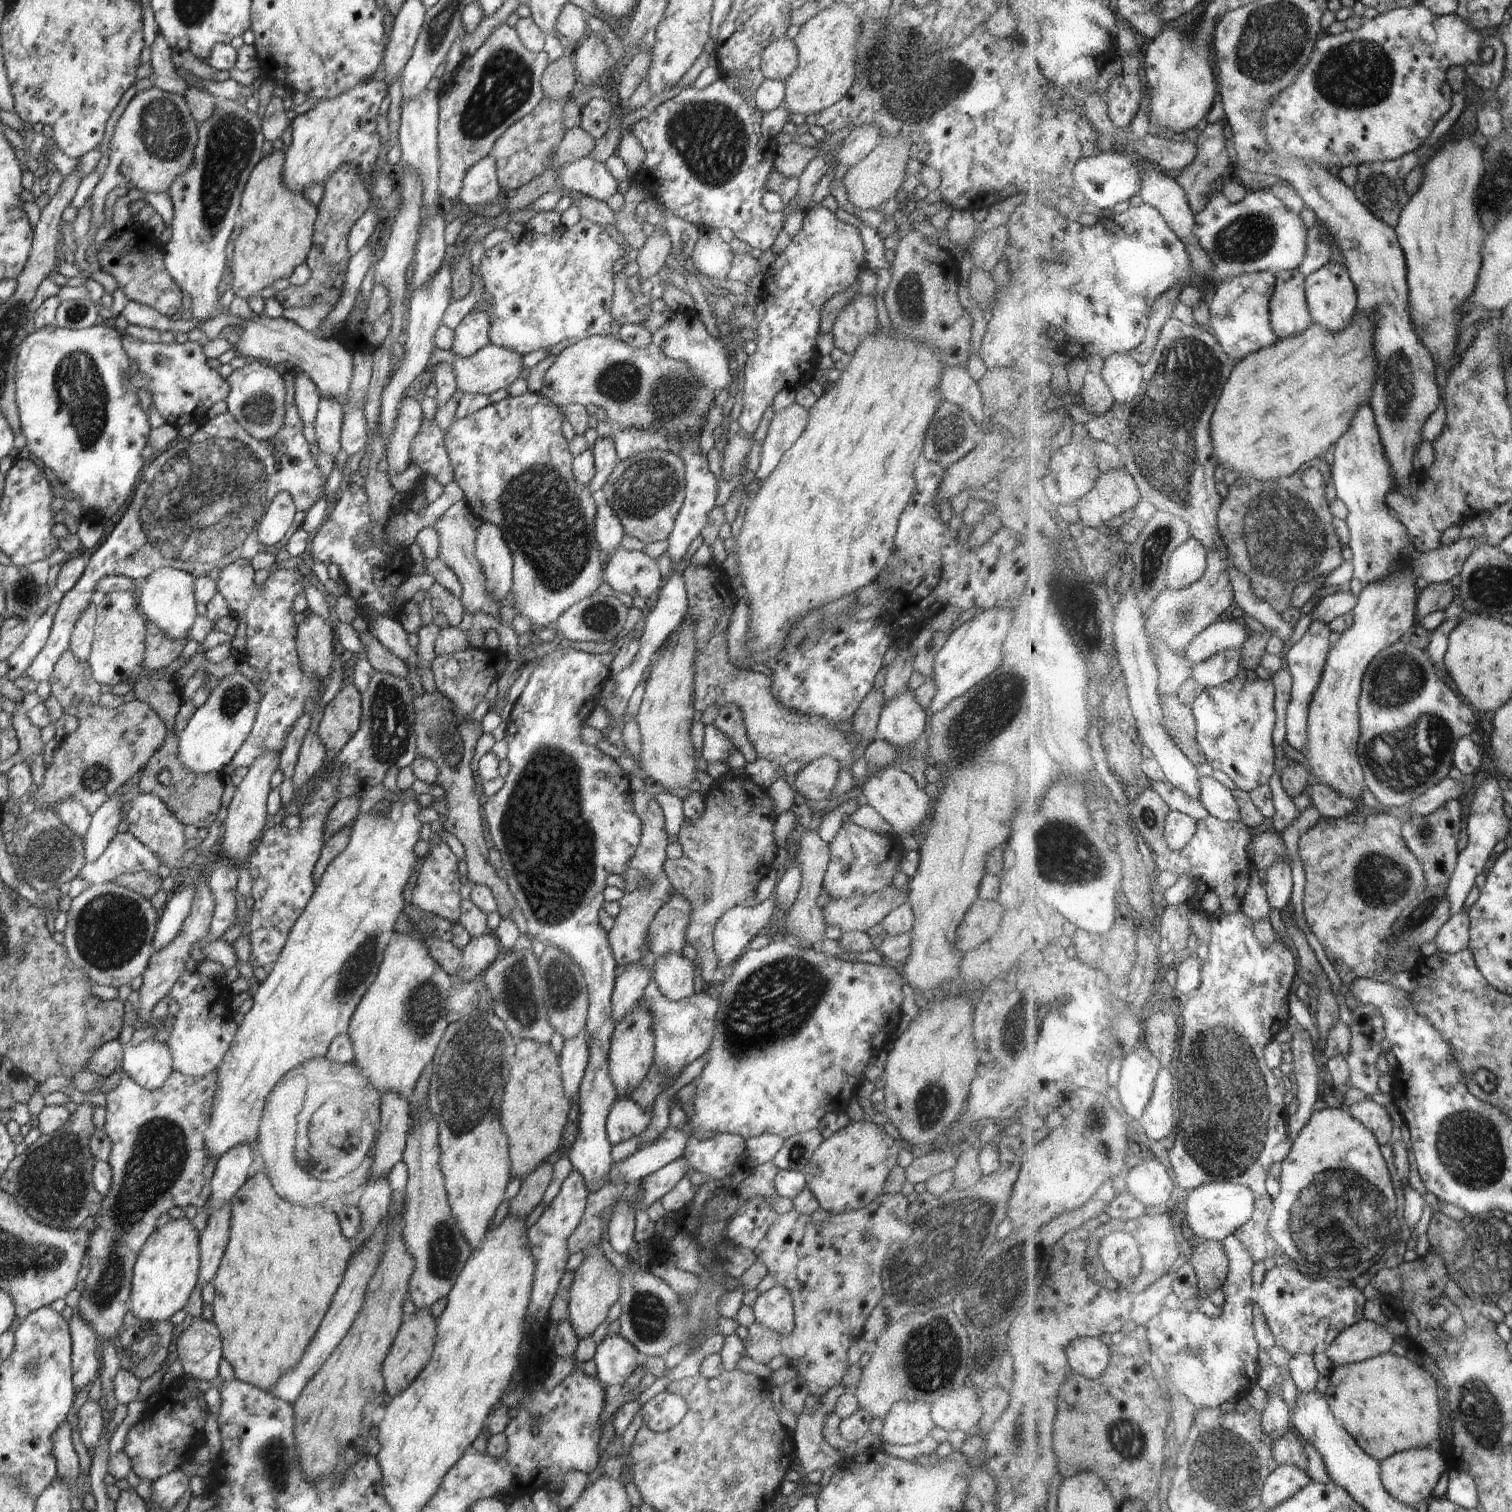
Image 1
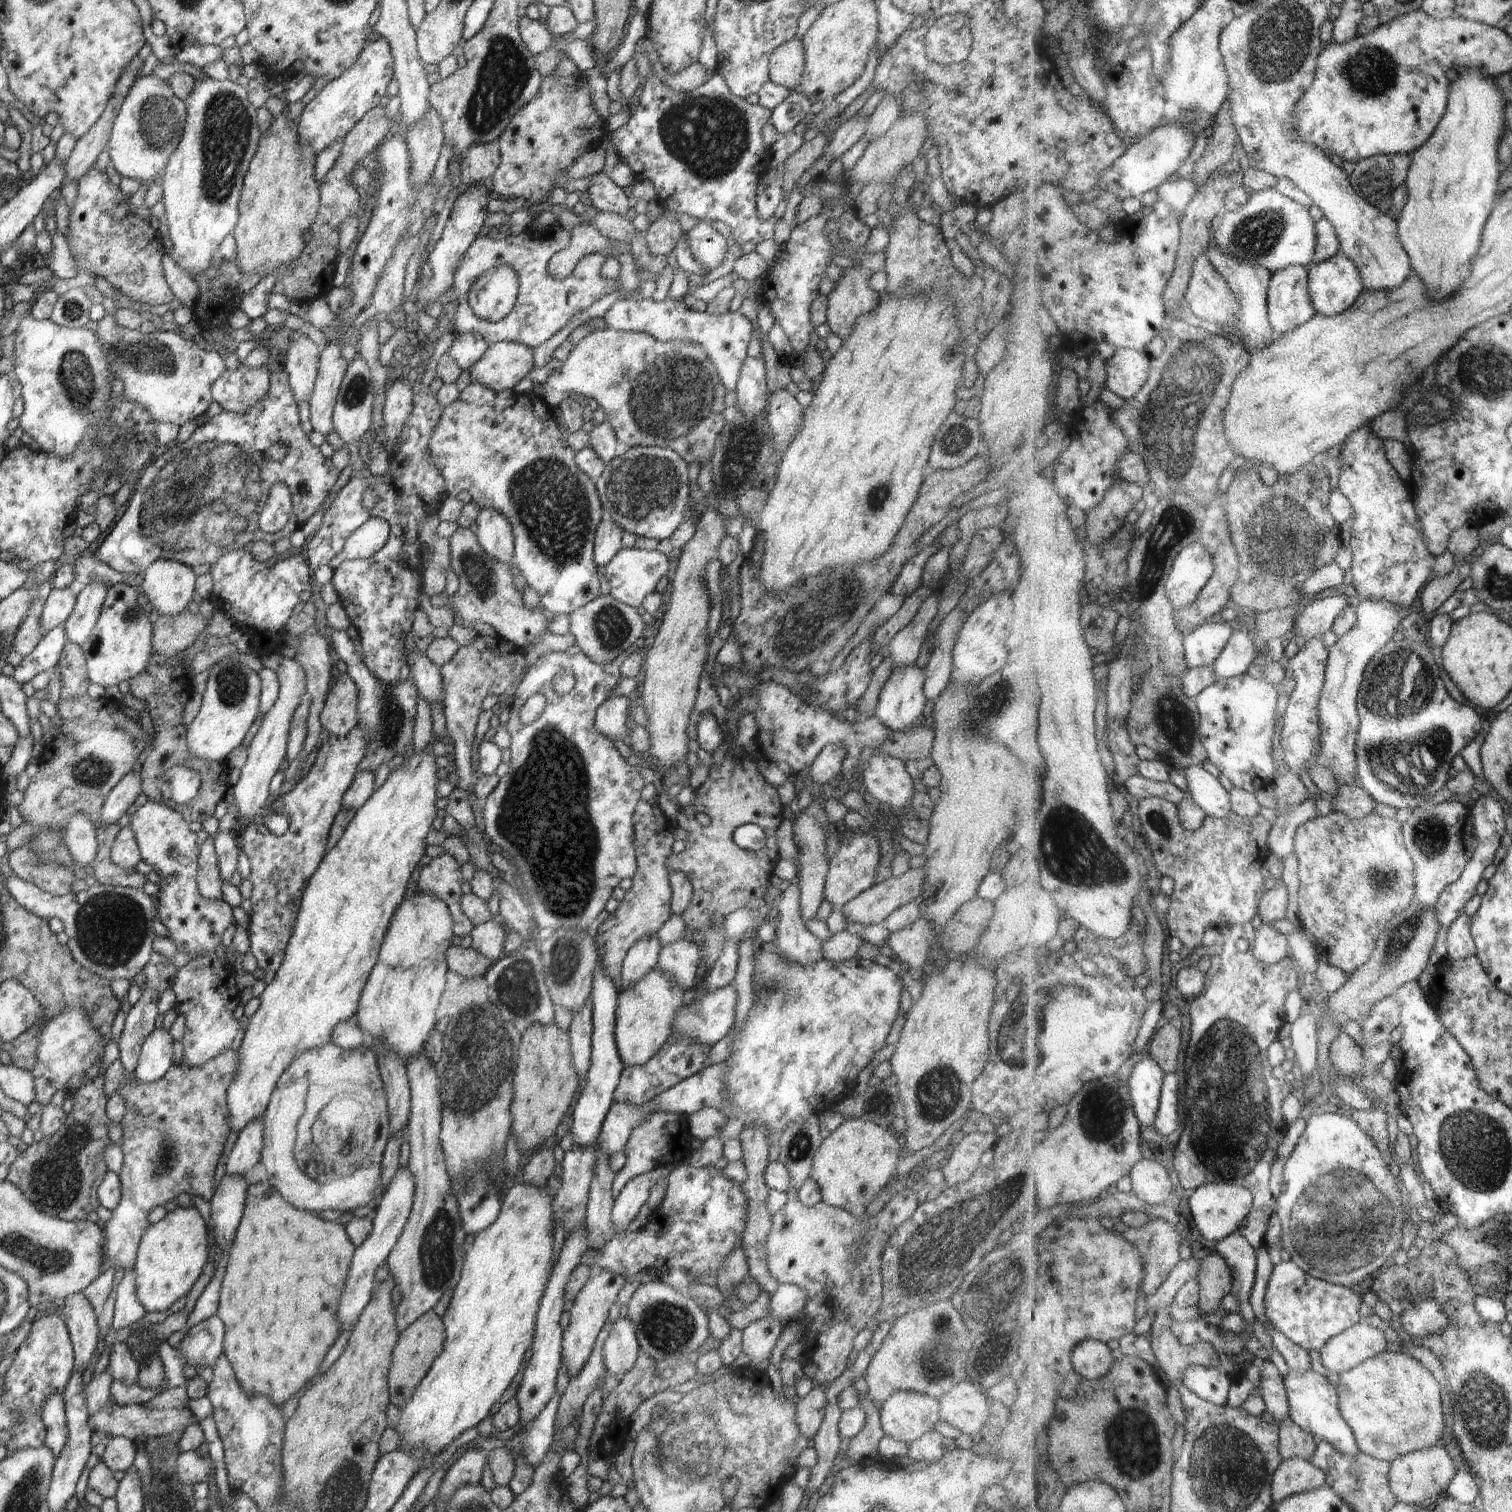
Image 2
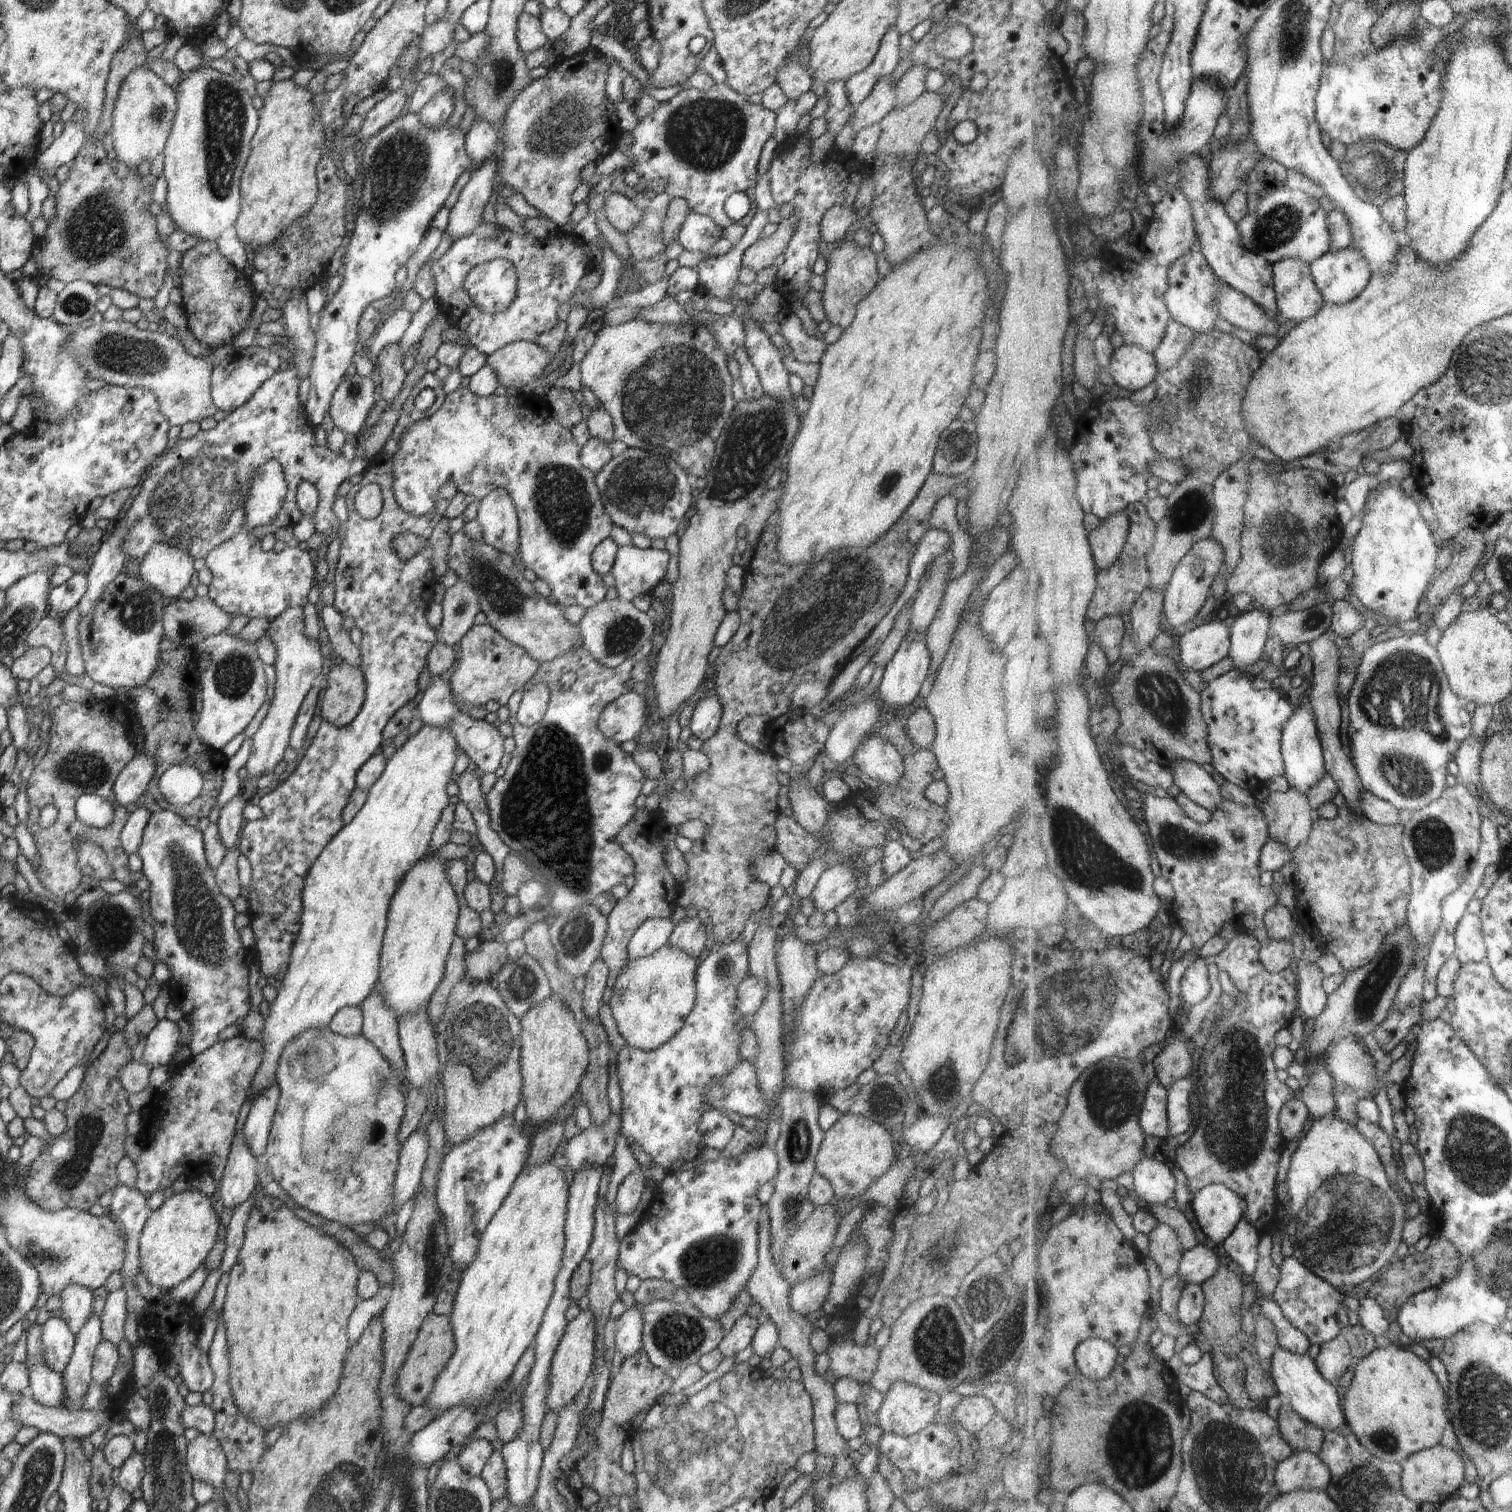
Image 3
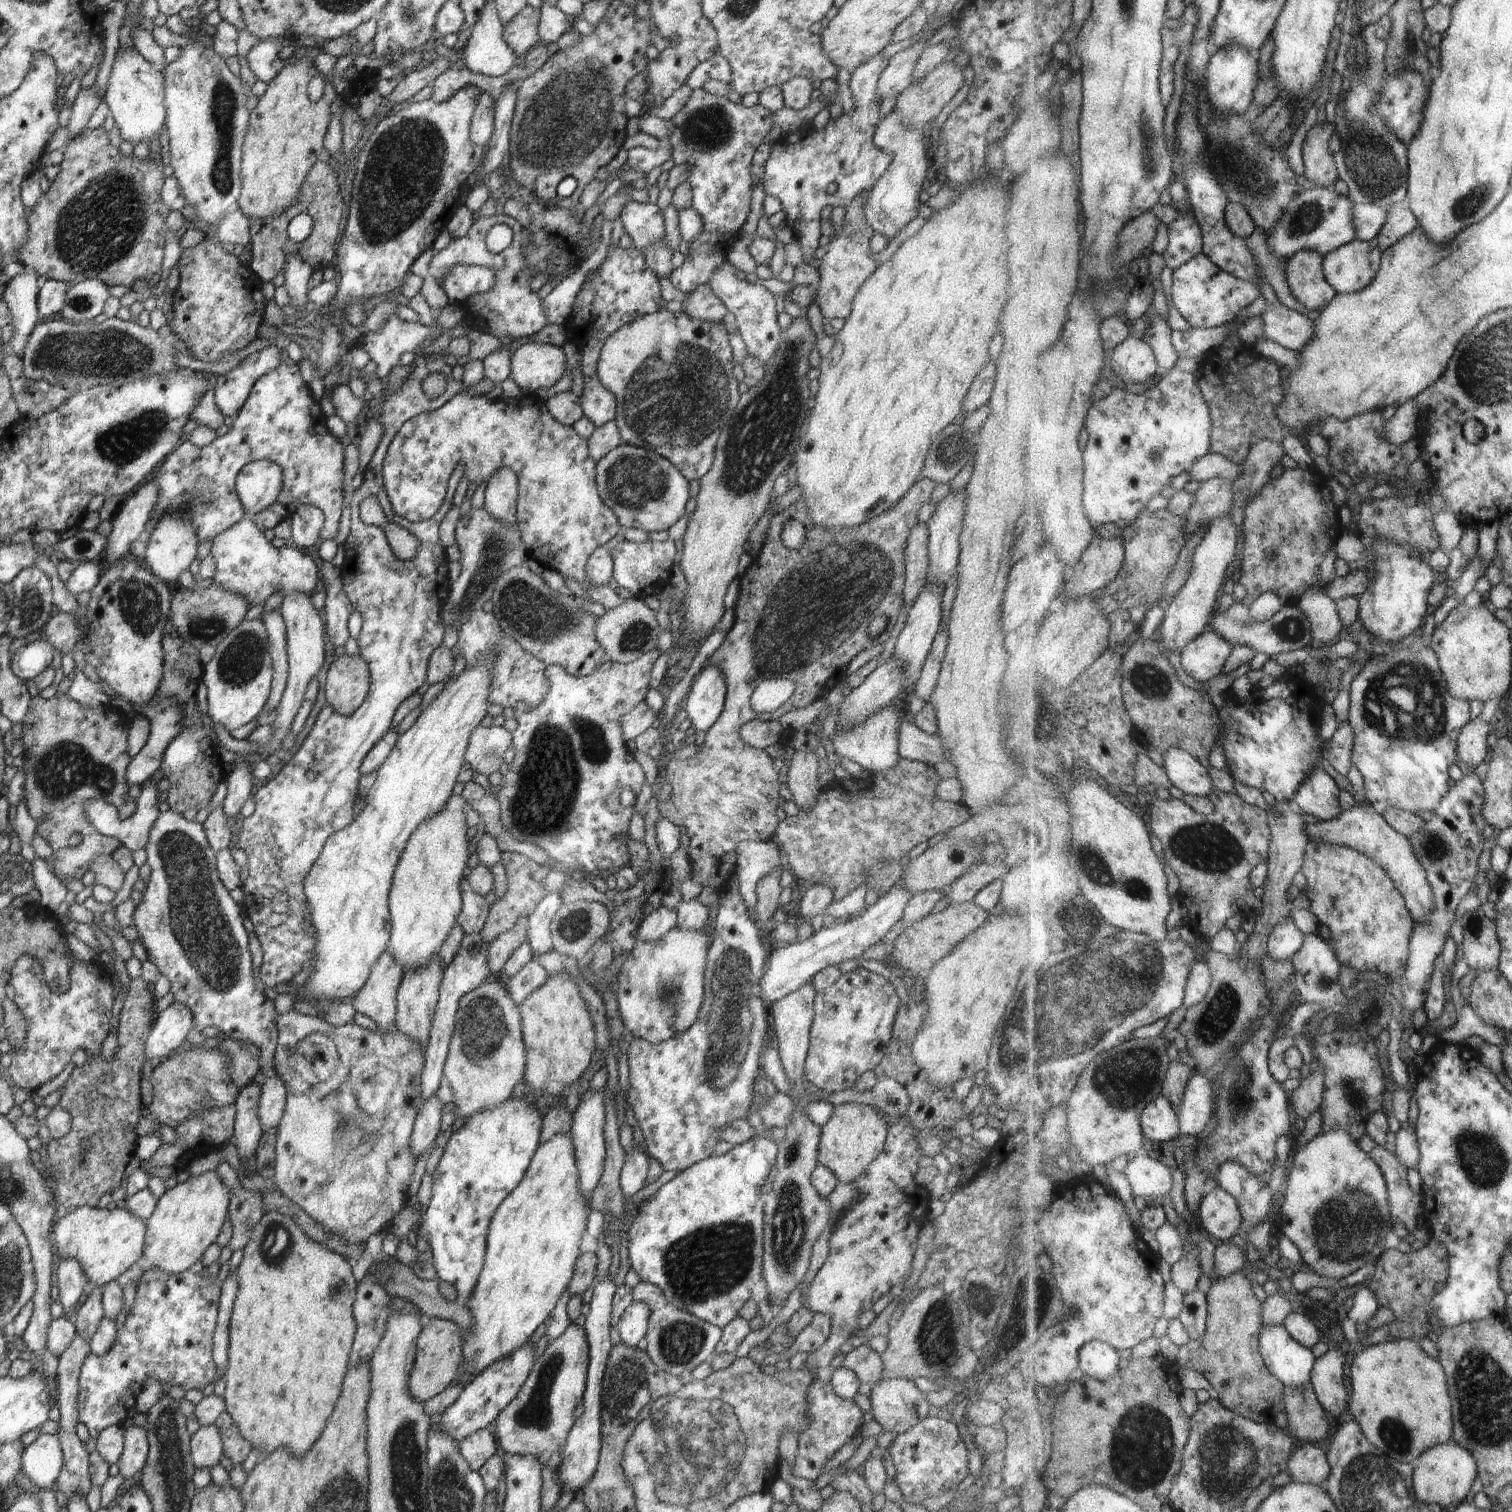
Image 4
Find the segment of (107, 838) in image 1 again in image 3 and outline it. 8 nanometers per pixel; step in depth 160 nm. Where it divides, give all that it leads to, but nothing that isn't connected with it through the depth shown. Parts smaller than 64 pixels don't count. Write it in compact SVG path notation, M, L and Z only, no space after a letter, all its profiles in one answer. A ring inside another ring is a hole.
M144 751L136 756L119 772L113 791L118 804L129 805L146 793L155 769L155 758Z

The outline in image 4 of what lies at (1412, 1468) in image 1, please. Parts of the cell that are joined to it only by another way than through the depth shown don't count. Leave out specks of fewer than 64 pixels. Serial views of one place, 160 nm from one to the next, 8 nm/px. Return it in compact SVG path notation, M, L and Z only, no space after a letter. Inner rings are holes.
M1443 1444L1428 1449L1418 1460L1416 1467L1416 1492L1425 1503L1439 1504L1445 1510L1454 1510L1471 1499L1472 1486L1478 1480L1479 1462L1460 1444Z

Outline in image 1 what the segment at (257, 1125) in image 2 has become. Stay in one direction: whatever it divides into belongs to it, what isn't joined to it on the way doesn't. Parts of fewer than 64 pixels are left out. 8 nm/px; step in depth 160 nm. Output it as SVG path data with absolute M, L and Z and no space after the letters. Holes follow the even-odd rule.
M237 1144L217 1158L215 1171L211 1180L211 1206L208 1217L213 1210L230 1203L238 1189L249 1179L248 1171L254 1163L253 1144Z

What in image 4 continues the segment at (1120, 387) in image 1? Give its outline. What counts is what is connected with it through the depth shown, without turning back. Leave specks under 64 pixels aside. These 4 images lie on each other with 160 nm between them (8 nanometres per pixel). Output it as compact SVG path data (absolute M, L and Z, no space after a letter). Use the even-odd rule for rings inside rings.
M1128 337L1112 352L1112 365L1126 384L1144 384L1158 372L1155 348L1144 338Z

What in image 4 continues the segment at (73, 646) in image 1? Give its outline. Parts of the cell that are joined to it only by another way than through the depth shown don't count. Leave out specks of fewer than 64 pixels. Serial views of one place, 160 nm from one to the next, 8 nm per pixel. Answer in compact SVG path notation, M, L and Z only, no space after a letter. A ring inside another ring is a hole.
M150 476L122 502L112 519L113 529L105 546L108 561L127 558L130 544L146 534L158 491L157 482Z

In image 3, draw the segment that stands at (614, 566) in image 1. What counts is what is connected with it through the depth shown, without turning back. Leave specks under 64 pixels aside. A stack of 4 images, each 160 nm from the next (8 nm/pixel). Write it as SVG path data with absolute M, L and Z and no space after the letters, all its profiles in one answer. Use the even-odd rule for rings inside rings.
M632 544L619 547L611 570L619 598L625 601L633 601L636 596L642 596L642 594L651 595L654 588L666 576L666 566L668 566L670 555L666 549L660 550L652 547L641 549Z

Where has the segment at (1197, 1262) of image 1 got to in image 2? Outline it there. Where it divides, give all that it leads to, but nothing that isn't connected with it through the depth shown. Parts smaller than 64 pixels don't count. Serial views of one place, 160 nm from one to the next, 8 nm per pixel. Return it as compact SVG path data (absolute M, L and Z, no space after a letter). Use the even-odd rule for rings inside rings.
M1218 1251L1203 1260L1199 1276L1201 1301L1199 1308L1206 1314L1214 1314L1223 1308L1223 1300L1235 1288L1235 1276L1228 1261Z

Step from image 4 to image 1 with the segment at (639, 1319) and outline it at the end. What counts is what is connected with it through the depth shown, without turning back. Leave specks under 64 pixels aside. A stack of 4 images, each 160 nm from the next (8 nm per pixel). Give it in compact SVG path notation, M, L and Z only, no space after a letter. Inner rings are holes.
M620 1333L606 1336L594 1355L597 1378L604 1386L624 1386L638 1365L637 1350Z

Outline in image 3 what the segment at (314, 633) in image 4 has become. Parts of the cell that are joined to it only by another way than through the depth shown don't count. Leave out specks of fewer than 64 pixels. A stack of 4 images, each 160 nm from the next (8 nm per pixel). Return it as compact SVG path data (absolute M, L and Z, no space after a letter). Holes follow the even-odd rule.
M288 607L281 612L271 621L266 635L274 641L277 648L277 659L273 664L276 674L275 695L266 718L252 737L251 752L245 764L248 778L251 778L254 784L259 776L264 772L272 772L276 764L282 760L284 750L289 746L296 715L305 696L314 684L323 679L320 672L324 664L318 642L308 638L304 633L303 607Z

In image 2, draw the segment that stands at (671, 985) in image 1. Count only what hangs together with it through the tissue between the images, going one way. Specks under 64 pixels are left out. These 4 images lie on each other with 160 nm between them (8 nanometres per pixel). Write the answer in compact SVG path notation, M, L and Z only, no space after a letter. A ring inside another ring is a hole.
M686 937L664 945L659 952L658 967L672 975L676 982L691 996L694 986L698 984L696 972L702 958L700 948Z

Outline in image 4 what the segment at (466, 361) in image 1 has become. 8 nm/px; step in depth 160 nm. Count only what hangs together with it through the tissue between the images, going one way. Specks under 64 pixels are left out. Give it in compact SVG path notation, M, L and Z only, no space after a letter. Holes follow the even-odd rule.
M529 342L513 352L509 377L520 389L535 394L538 388L552 388L566 369L568 366L562 347Z

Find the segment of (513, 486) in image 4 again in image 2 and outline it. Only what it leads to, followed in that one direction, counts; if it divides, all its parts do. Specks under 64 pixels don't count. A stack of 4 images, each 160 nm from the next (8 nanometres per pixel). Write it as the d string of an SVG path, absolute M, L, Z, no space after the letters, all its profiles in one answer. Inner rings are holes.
M481 508L476 519L476 538L480 546L491 557L507 565L512 565L514 552L513 528L499 510Z

